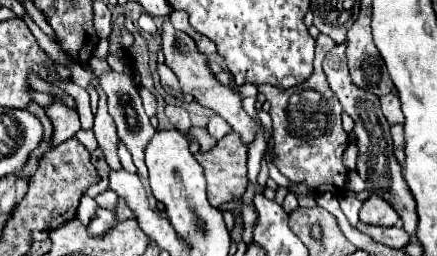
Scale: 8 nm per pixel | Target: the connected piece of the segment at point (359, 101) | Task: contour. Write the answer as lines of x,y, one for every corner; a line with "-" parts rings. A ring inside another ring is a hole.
337,44
323,60
323,68
329,80
331,90
335,92
335,96
339,98
343,110
353,118
355,122
355,136
357,136
357,148
359,148
359,158
357,158
357,172
359,176
367,182
367,190
381,196
383,200
387,200
397,214
403,220
403,228
405,232
409,232
411,236
415,236
417,230
417,212
413,206
413,196
409,194
409,188
405,186
403,174
401,174
401,166
393,154
393,142
391,142
391,134
389,134
389,122
387,118
381,114
381,104
379,98
375,94
367,94
365,90
357,88
351,82
349,76
349,68
347,68
347,58
345,58
345,44

